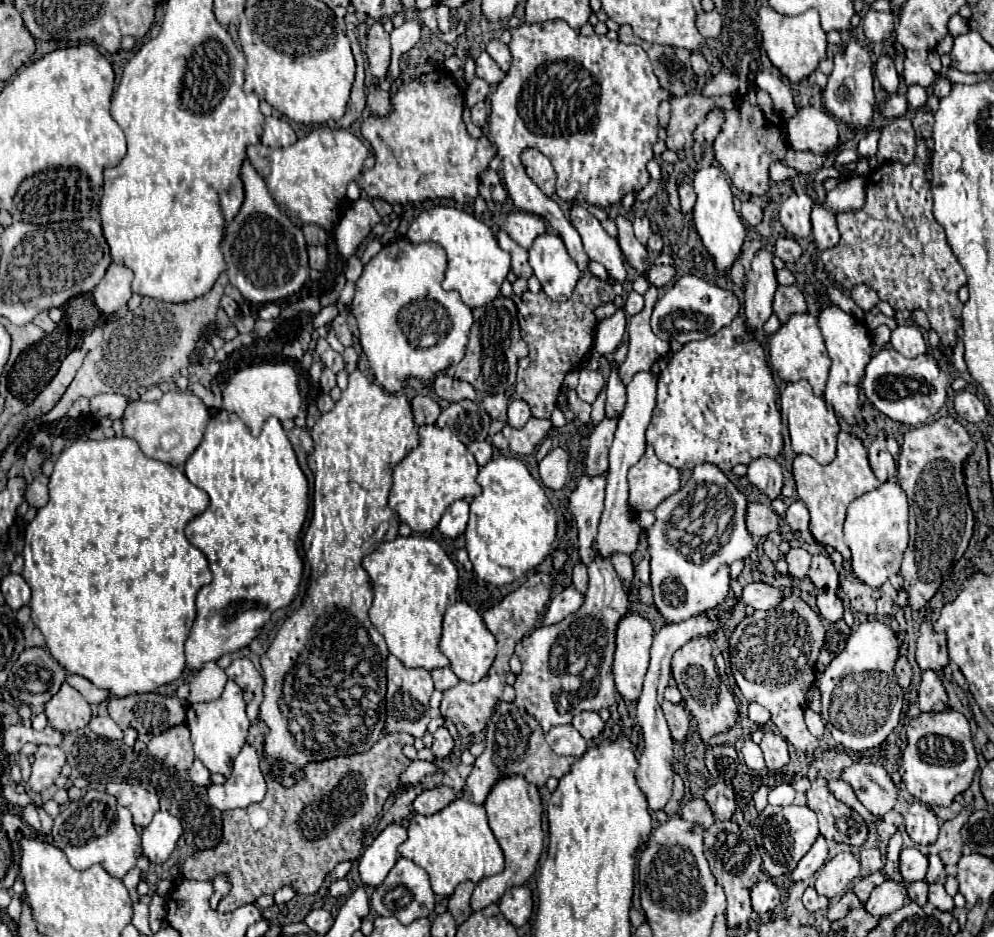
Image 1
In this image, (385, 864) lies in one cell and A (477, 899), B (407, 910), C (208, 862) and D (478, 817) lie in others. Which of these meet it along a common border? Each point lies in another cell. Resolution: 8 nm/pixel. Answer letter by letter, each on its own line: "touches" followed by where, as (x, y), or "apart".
A: apart
B: touches (386, 875)
C: touches (361, 854)
D: touches (402, 842)

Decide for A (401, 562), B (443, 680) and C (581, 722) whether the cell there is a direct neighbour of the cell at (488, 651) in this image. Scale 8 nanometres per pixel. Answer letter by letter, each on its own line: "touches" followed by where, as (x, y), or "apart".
A: touches (441, 634)
B: touches (454, 673)
C: apart

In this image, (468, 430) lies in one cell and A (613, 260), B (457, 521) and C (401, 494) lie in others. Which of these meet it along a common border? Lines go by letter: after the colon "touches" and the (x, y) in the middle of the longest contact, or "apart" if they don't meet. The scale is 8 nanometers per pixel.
A: apart
B: apart
C: touches (453, 433)

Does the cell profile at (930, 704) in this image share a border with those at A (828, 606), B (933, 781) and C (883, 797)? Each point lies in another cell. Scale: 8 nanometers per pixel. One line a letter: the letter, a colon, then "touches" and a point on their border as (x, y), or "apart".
A: apart
B: touches (934, 712)
C: apart

